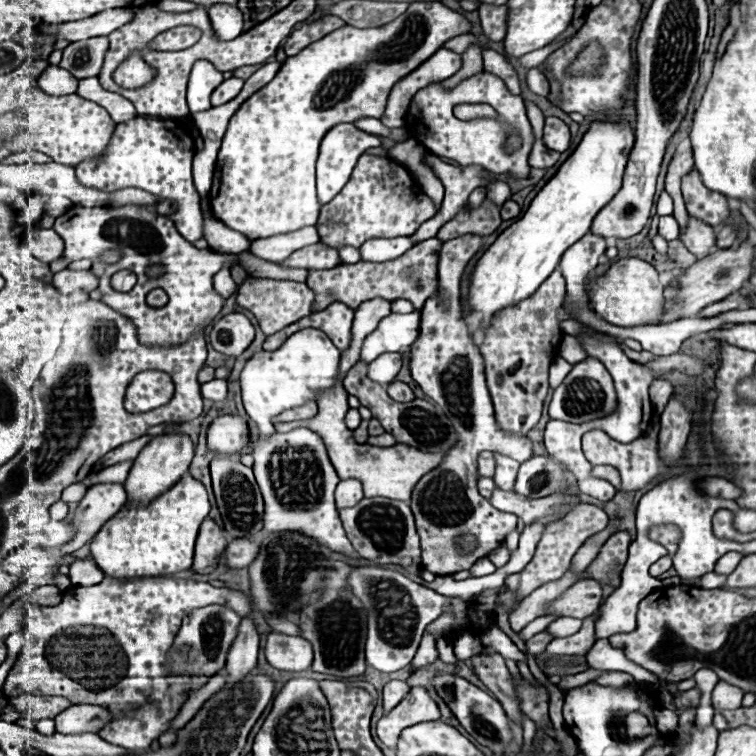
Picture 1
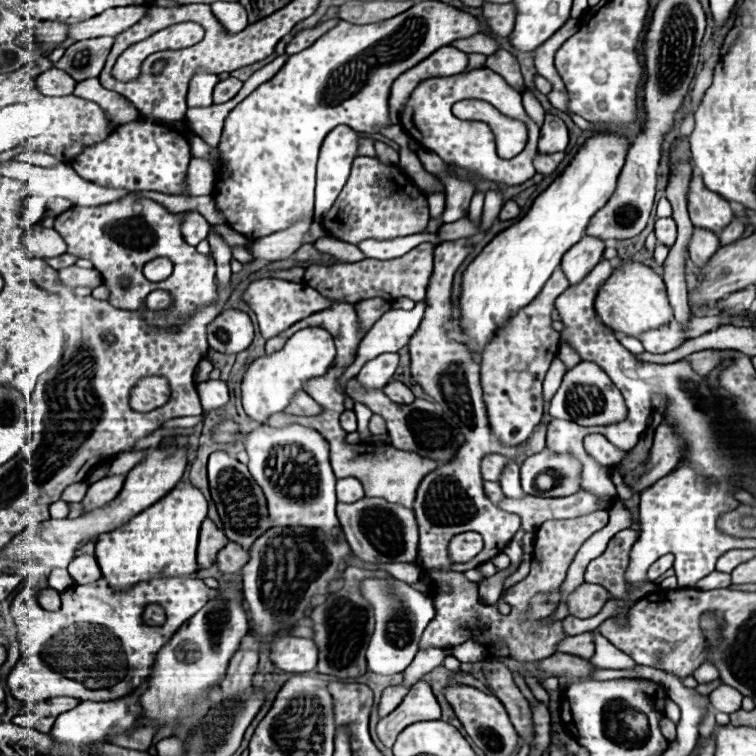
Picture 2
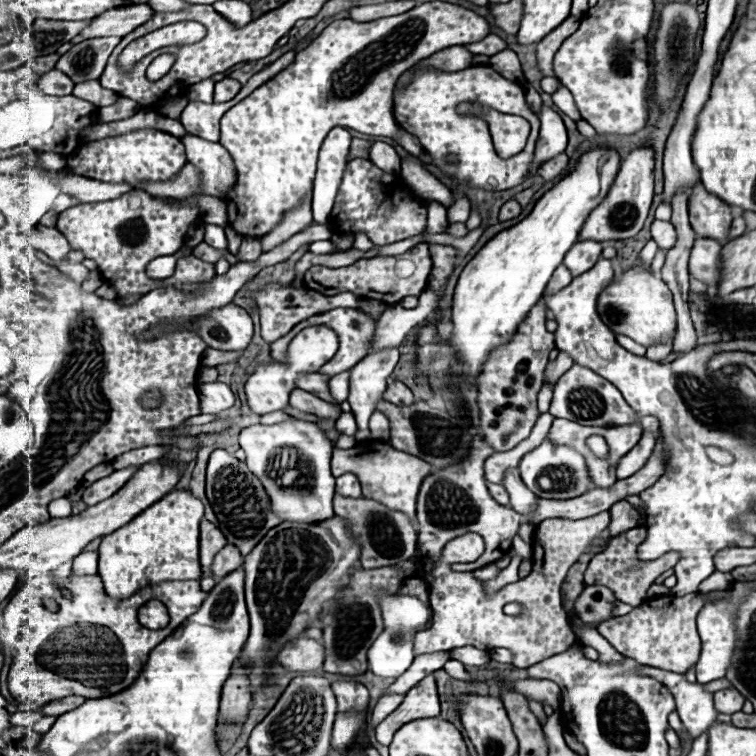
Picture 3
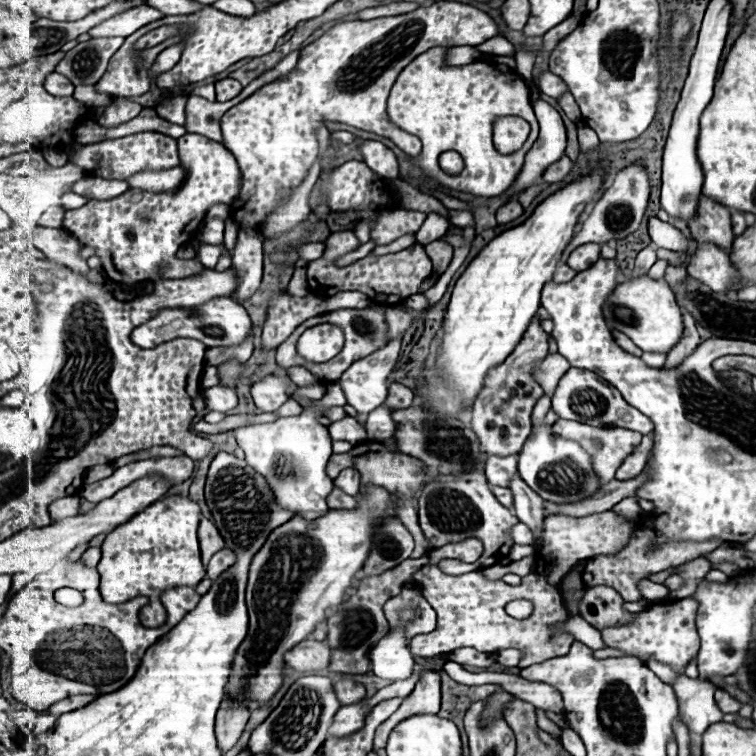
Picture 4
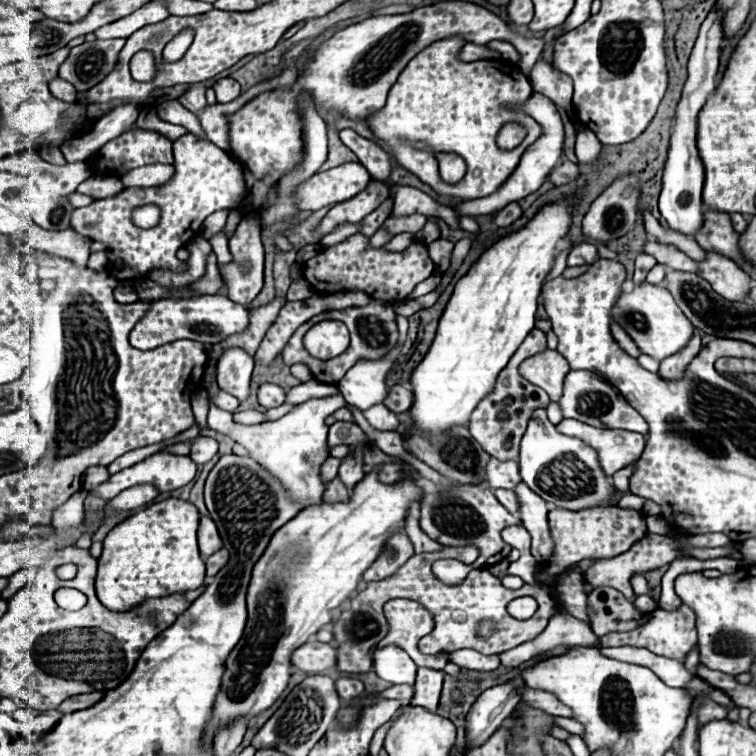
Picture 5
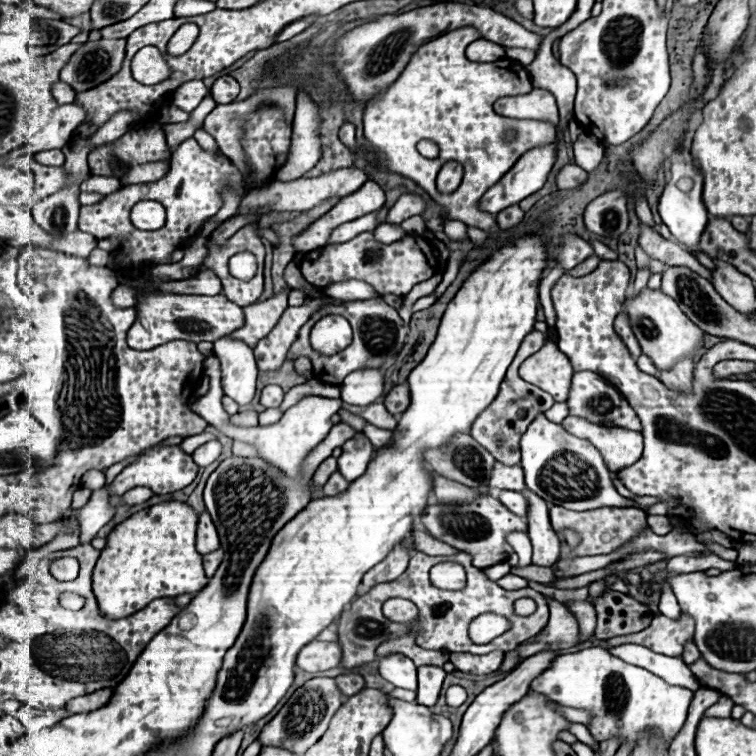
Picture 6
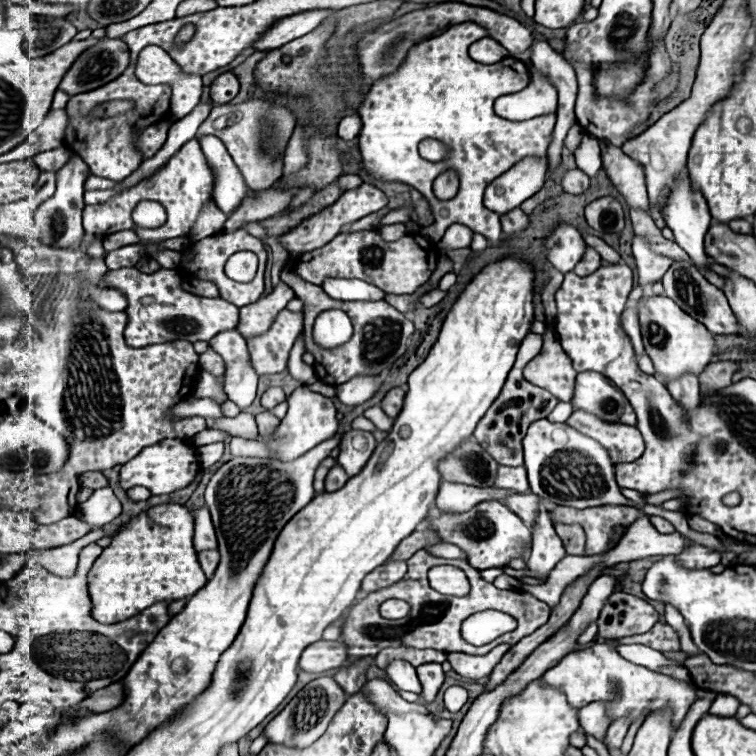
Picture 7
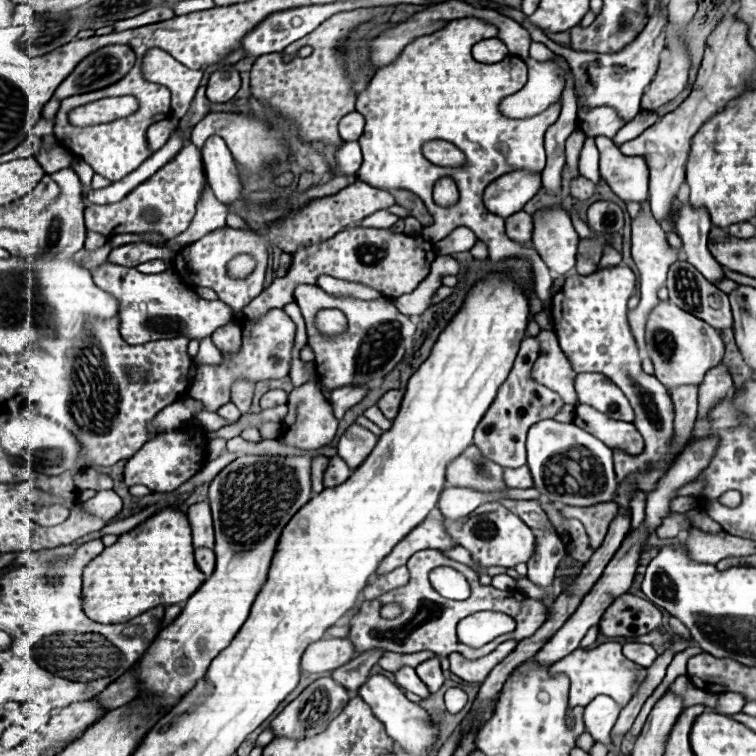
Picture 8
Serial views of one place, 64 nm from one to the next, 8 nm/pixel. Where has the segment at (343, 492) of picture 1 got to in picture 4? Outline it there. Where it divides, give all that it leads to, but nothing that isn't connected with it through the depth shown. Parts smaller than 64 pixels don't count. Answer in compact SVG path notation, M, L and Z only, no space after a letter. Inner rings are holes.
M344 468L344 470L340 472L340 476L334 480L334 484L336 484L338 488L342 488L346 494L356 496L358 490L360 490L360 476L358 476L358 470L354 470L354 468Z

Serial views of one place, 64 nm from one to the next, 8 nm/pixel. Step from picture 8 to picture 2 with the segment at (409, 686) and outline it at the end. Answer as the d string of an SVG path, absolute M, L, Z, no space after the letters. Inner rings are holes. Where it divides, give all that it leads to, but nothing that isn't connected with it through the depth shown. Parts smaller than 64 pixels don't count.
M370 578L362 582L362 594L372 604L374 616L376 616L376 630L372 634L366 658L370 660L370 668L374 674L392 676L404 672L410 662L414 660L418 652L418 640L428 626L428 622L434 618L436 610L432 604L432 594L422 594L414 588L410 588L402 580L376 580Z

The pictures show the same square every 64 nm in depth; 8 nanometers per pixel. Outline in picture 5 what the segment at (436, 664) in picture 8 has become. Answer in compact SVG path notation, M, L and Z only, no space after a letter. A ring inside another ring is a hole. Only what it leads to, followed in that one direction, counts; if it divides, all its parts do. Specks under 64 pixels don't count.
M418 668L416 686L414 686L414 698L410 700L410 706L422 706L430 712L436 712L440 690L442 690L442 670L430 670L430 668Z

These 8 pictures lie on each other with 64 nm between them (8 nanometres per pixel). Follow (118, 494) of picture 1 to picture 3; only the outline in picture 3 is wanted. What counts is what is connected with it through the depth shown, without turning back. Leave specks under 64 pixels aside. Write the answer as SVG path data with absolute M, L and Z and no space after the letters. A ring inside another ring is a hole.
M128 466L128 468L122 468L122 470L116 470L114 474L106 476L106 478L100 478L98 482L94 482L92 486L84 488L84 494L82 494L82 500L88 504L88 506L94 506L110 496L114 496L136 472L140 470L140 466Z

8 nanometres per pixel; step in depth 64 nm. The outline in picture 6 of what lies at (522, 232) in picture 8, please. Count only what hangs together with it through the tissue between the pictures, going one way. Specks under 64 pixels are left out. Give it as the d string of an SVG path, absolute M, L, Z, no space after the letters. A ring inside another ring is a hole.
M510 206L510 208L502 210L502 214L496 216L498 226L500 226L502 230L508 230L508 228L518 226L518 224L522 222L522 218L524 218L524 212L522 212L518 206Z

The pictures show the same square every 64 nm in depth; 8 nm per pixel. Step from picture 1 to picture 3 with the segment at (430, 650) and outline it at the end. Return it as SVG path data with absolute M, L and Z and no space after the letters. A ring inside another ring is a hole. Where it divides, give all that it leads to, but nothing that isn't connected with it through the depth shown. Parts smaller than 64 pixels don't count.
M436 652L436 654L416 656L414 662L412 662L412 666L410 666L410 670L408 670L406 674L402 674L392 686L388 686L388 688L384 690L384 694L392 694L392 692L394 692L394 694L398 694L398 692L400 692L400 694L408 694L408 690L414 688L424 676L440 670L446 660L450 660L448 652Z

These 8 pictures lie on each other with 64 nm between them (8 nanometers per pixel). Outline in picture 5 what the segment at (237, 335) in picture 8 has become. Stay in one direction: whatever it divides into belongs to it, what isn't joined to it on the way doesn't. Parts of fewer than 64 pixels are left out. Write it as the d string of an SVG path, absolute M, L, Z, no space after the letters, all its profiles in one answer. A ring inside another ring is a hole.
M226 348L218 358L218 386L244 402L250 396L254 358L242 348Z

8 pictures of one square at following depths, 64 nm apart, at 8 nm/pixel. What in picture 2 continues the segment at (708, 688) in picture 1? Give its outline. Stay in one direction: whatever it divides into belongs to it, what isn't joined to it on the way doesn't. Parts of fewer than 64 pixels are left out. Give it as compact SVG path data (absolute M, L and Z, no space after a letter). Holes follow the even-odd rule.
M706 660L698 670L694 670L694 678L698 680L698 684L708 684L708 682L718 680L720 672L718 672L718 668L710 660Z

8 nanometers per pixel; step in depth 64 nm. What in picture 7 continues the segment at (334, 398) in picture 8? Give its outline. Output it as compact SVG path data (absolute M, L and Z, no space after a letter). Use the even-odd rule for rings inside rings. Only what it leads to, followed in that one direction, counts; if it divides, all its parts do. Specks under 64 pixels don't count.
M358 376L336 387L336 399L344 406L358 406L370 400L378 392L378 386L380 386L378 376L374 378Z

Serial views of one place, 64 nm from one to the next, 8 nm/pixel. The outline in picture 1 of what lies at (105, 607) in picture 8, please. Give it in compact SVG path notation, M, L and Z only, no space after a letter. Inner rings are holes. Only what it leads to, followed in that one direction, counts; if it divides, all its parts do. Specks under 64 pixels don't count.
M186 474L174 488L158 496L154 502L138 508L126 508L108 520L90 540L92 558L100 570L114 580L166 576L192 568L194 544L200 524L210 512L208 494L202 482Z

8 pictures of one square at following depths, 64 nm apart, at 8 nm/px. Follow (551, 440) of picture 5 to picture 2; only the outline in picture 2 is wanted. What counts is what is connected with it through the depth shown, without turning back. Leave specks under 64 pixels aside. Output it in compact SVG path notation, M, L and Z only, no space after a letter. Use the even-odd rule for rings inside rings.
M555 357L548 368L548 374L546 374L546 380L544 380L544 386L542 386L542 394L544 394L544 406L550 404L550 398L554 396L554 392L558 390L560 382L562 382L562 376L564 376L566 368L564 364ZM544 448L538 454L528 456L522 466L520 466L520 482L524 492L532 494L532 496L550 496L550 498L560 498L560 496L570 496L582 490L580 482L580 470L582 464L578 458L570 456L570 454L556 454L548 448ZM538 474L550 474L556 484L552 490L542 492L536 488L534 480Z

